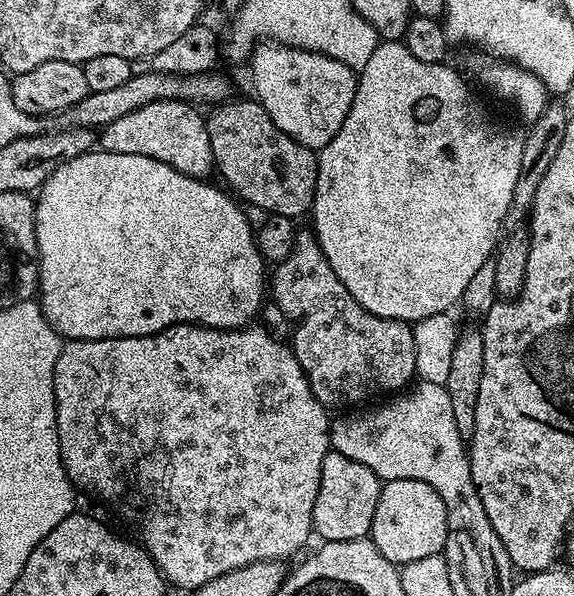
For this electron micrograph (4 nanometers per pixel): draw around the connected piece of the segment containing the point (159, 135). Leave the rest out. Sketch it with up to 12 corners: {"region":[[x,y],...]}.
{"region":[[174,99],[104,127],[100,150],[151,157],[205,179],[206,116]]}

